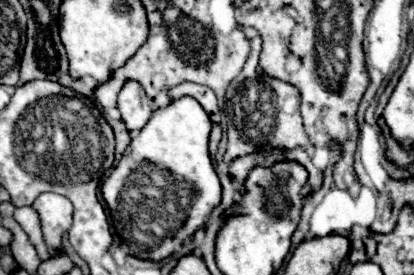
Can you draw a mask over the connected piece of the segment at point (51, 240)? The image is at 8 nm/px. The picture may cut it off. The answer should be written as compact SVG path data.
M40 194L32 204L40 214L42 234L50 254L60 250L60 238L72 226L72 202L60 194Z

